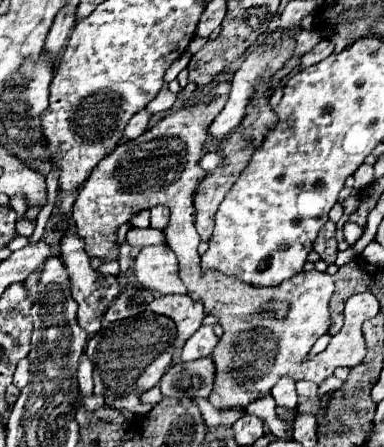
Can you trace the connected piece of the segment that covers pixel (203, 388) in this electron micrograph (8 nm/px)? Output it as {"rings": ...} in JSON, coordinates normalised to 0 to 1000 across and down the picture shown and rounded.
{"rings":[[[547,799],[458,812],[417,852],[422,884],[438,888],[542,888],[557,857],[557,812]]]}

